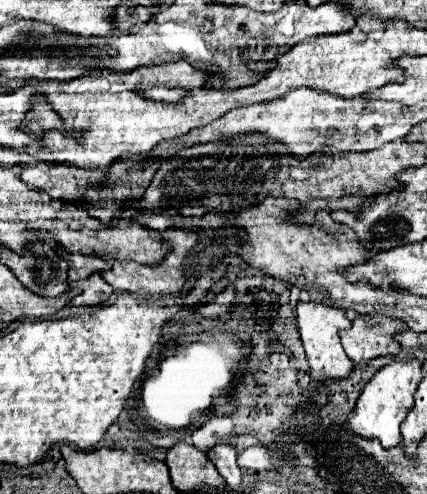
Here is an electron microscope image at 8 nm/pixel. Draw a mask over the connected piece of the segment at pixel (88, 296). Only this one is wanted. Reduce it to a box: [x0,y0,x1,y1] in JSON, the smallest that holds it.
[69,274,113,306]

